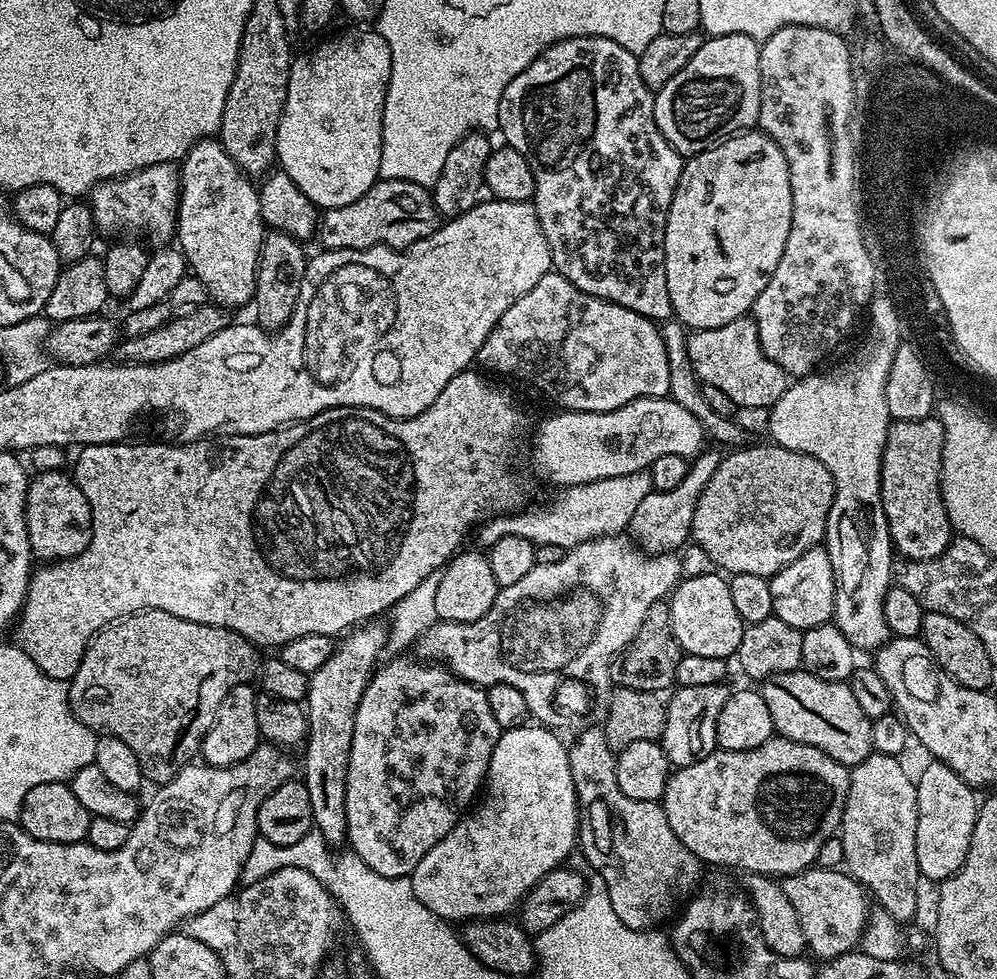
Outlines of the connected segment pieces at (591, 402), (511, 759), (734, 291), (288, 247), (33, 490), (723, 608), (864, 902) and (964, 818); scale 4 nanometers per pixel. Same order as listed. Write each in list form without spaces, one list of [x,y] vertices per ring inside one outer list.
[[[553,270],[538,278],[534,290],[526,290],[498,318],[494,330],[482,342],[475,363],[485,373],[497,372],[500,376],[513,376],[541,392],[557,404],[557,409],[570,412],[606,412],[618,410],[623,404],[644,396],[667,397],[670,386],[670,366],[666,362],[663,331],[626,306],[578,290],[565,276]]]
[[[525,726],[523,728],[503,729],[498,738],[498,742],[494,746],[494,754],[490,754],[490,762],[488,763],[488,774],[486,777],[486,792],[488,788],[488,797],[486,797],[484,801],[482,801],[483,799],[479,801],[479,804],[481,804],[477,812],[469,811],[467,815],[460,819],[460,821],[449,830],[446,834],[446,838],[439,840],[439,842],[428,851],[426,858],[422,858],[422,862],[418,862],[418,866],[414,866],[410,879],[412,889],[418,898],[418,902],[422,902],[422,906],[426,906],[435,916],[439,916],[441,920],[449,922],[455,922],[455,920],[460,920],[459,922],[471,922],[473,920],[504,918],[509,914],[515,913],[517,909],[519,909],[524,895],[528,893],[543,876],[550,874],[555,868],[561,867],[561,865],[567,861],[564,859],[571,854],[572,847],[573,850],[577,847],[580,818],[576,803],[574,779],[571,777],[568,749],[565,741],[560,741],[556,736],[559,735],[547,726]]]
[[[745,130],[735,136],[727,137],[707,148],[705,152],[697,152],[684,161],[684,169],[680,175],[680,185],[672,199],[668,211],[668,221],[664,227],[664,261],[666,262],[666,286],[670,290],[673,317],[685,329],[717,328],[726,326],[726,322],[734,322],[739,316],[748,316],[752,304],[766,290],[766,282],[770,282],[770,274],[778,266],[778,258],[786,250],[786,238],[790,238],[792,225],[792,190],[790,188],[790,170],[782,150],[771,138],[759,130]]]
[[[269,231],[264,237],[256,271],[255,323],[265,330],[279,330],[288,323],[302,294],[302,278],[306,274],[309,257],[304,256],[305,245],[290,234]]]
[[[41,471],[33,475],[25,494],[24,517],[32,553],[46,562],[75,559],[89,545],[92,537],[92,508],[75,479],[65,472]]]
[[[713,571],[681,579],[671,593],[668,609],[672,615],[674,638],[678,638],[685,653],[728,660],[737,655],[746,625],[738,618],[738,609],[730,599],[728,580],[719,575]]]
[[[813,866],[805,872],[783,877],[780,885],[798,914],[798,922],[802,922],[806,948],[809,953],[813,952],[813,957],[820,956],[821,961],[833,960],[853,951],[863,941],[870,919],[870,896],[847,871]]]
[[[928,762],[915,781],[918,802],[917,864],[925,881],[943,882],[966,862],[966,850],[970,850],[970,834],[974,834],[974,818],[978,796],[972,785],[950,766]]]

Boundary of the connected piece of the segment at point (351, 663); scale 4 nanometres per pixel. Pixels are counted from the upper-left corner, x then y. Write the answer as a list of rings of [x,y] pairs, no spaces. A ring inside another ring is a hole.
[[[365,622],[351,629],[333,647],[330,658],[326,658],[326,662],[322,662],[322,666],[318,666],[318,670],[308,676],[306,697],[308,735],[302,748],[304,751],[302,779],[310,794],[315,831],[320,832],[330,846],[343,845],[348,835],[346,778],[354,738],[356,711],[362,702],[362,694],[368,681],[374,675],[374,669],[380,660],[380,651],[386,645],[388,645],[387,627],[380,622]]]

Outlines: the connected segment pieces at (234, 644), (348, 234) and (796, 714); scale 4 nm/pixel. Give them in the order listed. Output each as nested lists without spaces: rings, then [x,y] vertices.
[[[147,608],[145,612],[135,612],[132,616],[123,616],[121,620],[107,624],[102,631],[93,636],[88,643],[88,649],[82,654],[78,670],[68,684],[68,705],[72,707],[72,713],[76,719],[81,720],[93,732],[122,738],[122,742],[126,742],[126,746],[130,746],[130,750],[134,750],[134,758],[138,758],[138,766],[142,770],[145,781],[153,780],[153,785],[159,786],[170,778],[174,778],[174,774],[178,774],[184,767],[197,759],[204,743],[204,735],[208,733],[218,714],[218,706],[222,706],[222,698],[226,698],[226,694],[230,690],[234,690],[234,686],[257,679],[262,660],[261,657],[256,657],[256,652],[258,653],[257,645],[242,638],[242,634],[238,634],[234,630],[226,630],[202,622],[190,622],[186,618],[178,618],[178,614],[166,614],[166,610]]]
[[[379,179],[362,198],[341,208],[327,209],[318,220],[318,240],[328,250],[377,246],[403,250],[417,240],[425,240],[437,227],[438,213],[427,187],[410,181]]]
[[[797,670],[774,674],[759,685],[758,691],[770,710],[773,729],[787,740],[814,746],[839,764],[849,766],[862,762],[873,753],[870,742],[872,721],[862,714],[847,683],[823,680]]]

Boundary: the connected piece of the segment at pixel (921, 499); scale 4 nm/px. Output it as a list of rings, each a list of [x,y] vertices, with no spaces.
[[[935,415],[925,420],[889,423],[880,467],[880,497],[892,547],[903,559],[933,560],[941,556],[952,541],[954,529],[948,520],[940,489],[943,445],[944,427]]]

